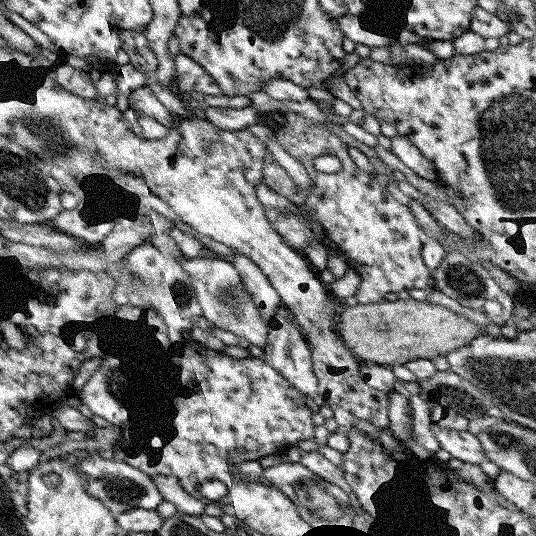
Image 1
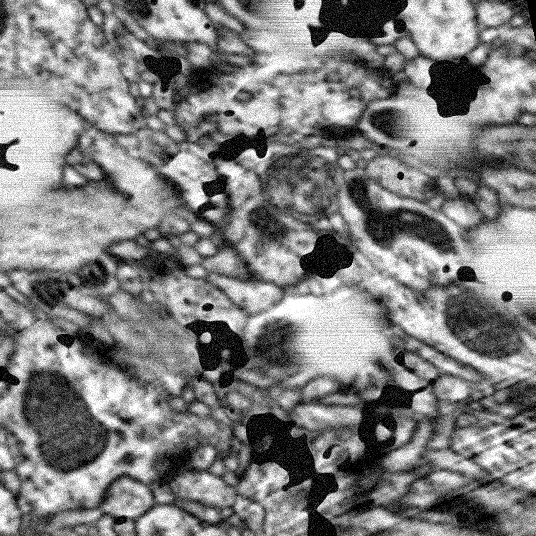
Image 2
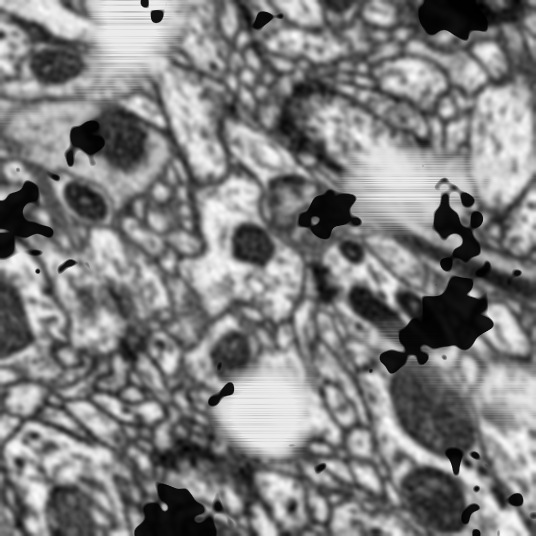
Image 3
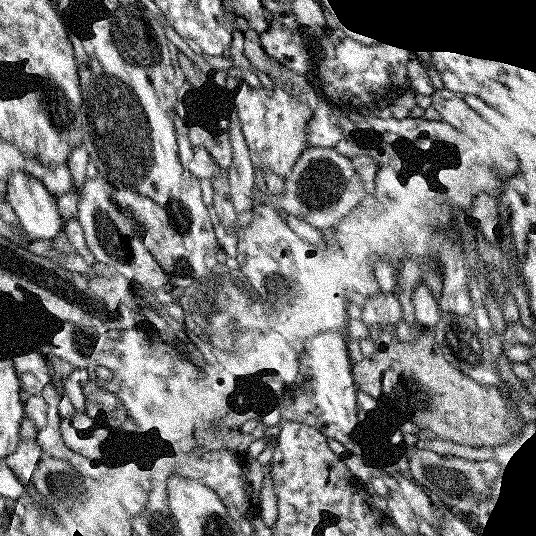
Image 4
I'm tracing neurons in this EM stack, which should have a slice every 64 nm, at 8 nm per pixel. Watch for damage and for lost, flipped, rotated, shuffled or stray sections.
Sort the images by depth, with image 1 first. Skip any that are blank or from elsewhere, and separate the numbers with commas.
1, 2, 4, 3

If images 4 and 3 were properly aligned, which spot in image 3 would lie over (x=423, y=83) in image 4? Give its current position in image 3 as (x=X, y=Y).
(x=139, y=462)

